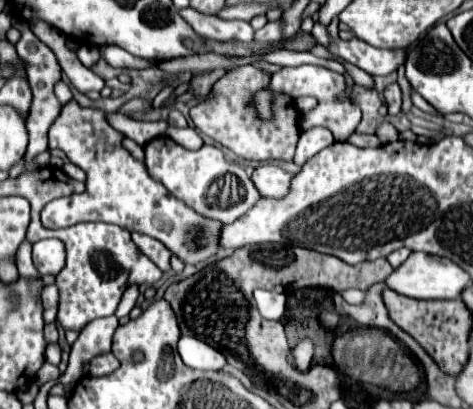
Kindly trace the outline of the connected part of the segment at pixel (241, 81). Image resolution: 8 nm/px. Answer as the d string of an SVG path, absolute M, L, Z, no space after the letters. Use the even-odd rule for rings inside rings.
M245 65L225 73L213 87L215 97L195 105L191 109L191 119L195 127L215 139L217 143L229 147L235 155L253 161L273 161L283 159L289 161L293 157L293 149L297 143L297 117L299 111L291 103L289 97L275 99L275 121L261 121L255 117L255 107L251 105L251 97L255 91L267 87L269 75L259 71L253 65Z

